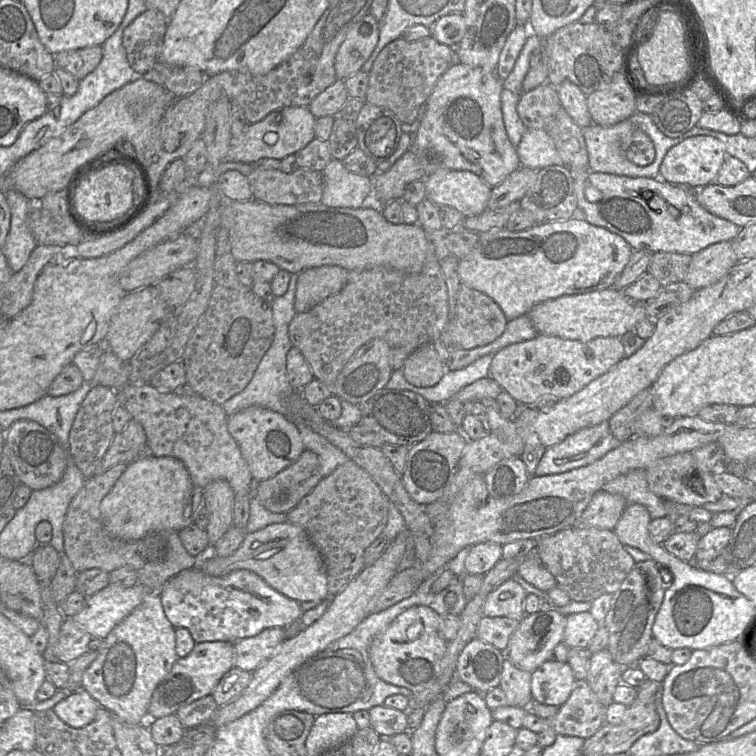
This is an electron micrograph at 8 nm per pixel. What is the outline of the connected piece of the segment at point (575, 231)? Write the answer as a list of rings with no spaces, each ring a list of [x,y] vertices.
[[[572,217],[511,232],[505,228],[479,233],[476,247],[459,260],[461,283],[478,290],[494,300],[508,320],[526,315],[530,309],[547,300],[564,295],[575,295],[611,288],[615,279],[624,270],[633,253],[627,241],[608,229],[591,225],[586,220]]]

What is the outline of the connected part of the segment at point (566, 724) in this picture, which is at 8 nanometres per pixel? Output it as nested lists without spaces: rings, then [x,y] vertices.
[[[576,680],[574,688],[567,701],[559,707],[558,712],[550,718],[541,718],[528,711],[524,717],[522,727],[535,733],[551,728],[556,734],[576,736],[587,739],[594,735],[605,724],[607,707],[603,706],[597,695],[586,680]]]

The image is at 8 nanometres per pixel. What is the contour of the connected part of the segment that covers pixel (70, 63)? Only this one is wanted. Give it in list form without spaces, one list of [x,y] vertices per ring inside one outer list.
[[[102,46],[67,50],[55,56],[56,67],[62,68],[81,80],[92,72],[102,59]]]

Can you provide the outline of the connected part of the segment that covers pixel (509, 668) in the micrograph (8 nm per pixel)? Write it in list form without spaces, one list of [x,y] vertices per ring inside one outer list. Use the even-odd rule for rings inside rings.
[[[505,659],[499,686],[505,693],[508,706],[527,709],[532,703],[531,674]]]

